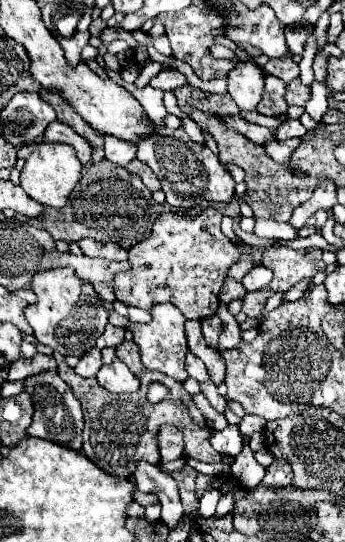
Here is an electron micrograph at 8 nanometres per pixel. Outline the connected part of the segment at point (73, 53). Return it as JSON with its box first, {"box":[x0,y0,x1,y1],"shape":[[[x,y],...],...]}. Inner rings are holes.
{"box":[54,31,88,65],"shape":[[[76,31],[72,37],[62,37],[60,33],[54,33],[54,37],[56,37],[58,43],[62,45],[68,61],[70,61],[72,65],[76,65],[76,63],[80,61],[80,51],[82,51],[82,47],[88,43],[88,33]]]}

